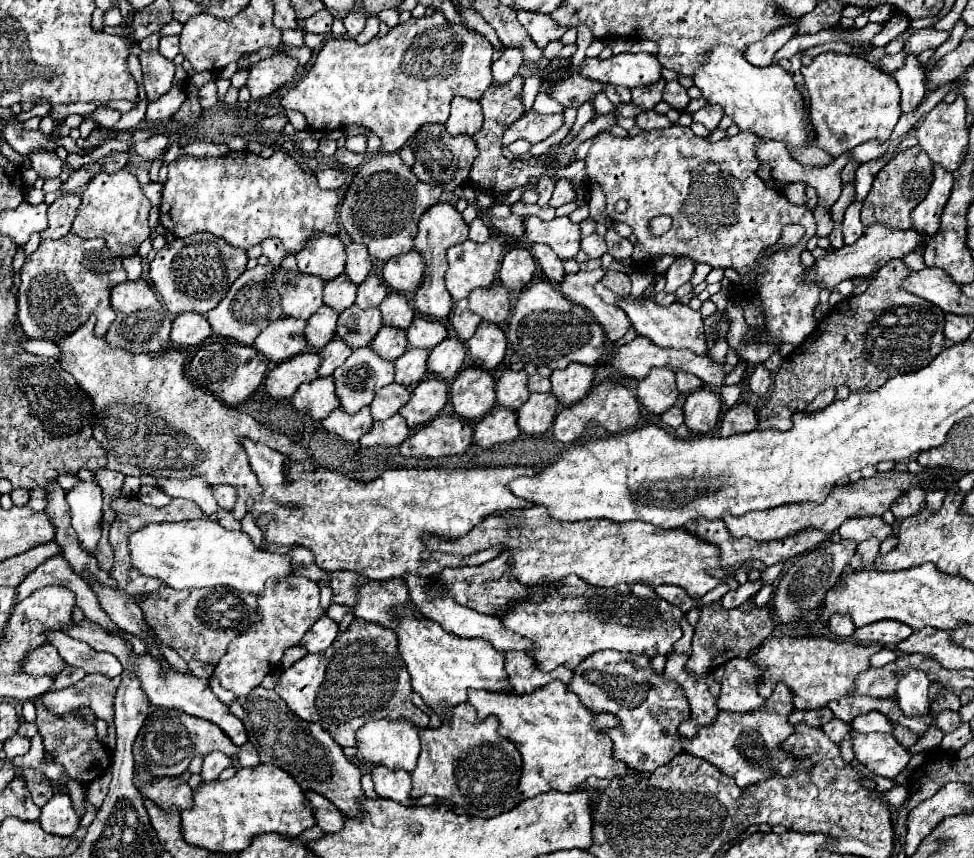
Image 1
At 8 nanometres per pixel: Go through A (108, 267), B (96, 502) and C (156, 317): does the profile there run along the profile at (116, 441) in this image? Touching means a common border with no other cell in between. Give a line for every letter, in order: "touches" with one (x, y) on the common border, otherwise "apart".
A: touches (80, 326)
B: apart
C: touches (131, 353)

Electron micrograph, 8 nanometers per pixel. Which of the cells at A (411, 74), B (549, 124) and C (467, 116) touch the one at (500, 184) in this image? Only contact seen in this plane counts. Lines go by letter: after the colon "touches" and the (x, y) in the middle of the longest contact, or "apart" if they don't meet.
A: touches (484, 92)
B: touches (510, 126)
C: touches (483, 117)

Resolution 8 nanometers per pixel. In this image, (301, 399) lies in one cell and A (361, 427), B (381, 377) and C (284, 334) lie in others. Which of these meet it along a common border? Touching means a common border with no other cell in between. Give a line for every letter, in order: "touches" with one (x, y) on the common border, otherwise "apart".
A: touches (330, 413)
B: touches (334, 391)
C: apart

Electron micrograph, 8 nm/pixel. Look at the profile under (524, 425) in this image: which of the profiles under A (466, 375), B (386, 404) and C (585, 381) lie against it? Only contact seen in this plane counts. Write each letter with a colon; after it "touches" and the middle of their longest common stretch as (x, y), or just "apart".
A: apart
B: apart
C: touches (556, 398)

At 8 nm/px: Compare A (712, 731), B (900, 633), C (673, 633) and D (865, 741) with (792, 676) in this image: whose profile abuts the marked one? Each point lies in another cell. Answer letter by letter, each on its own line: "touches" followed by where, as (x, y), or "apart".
A: touches (789, 690)
B: touches (877, 642)
C: apart
D: apart

